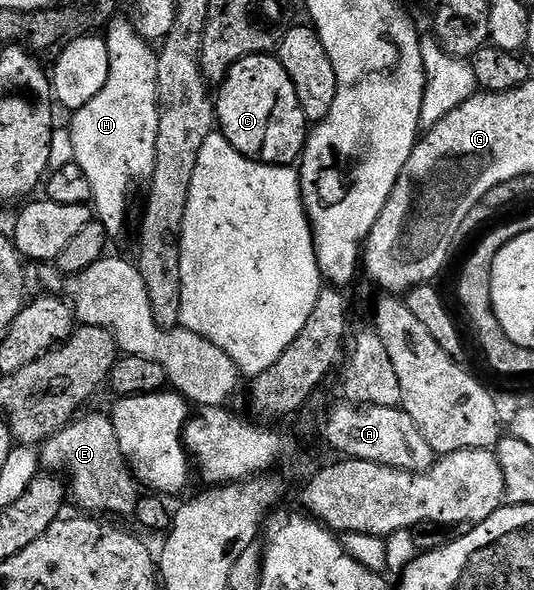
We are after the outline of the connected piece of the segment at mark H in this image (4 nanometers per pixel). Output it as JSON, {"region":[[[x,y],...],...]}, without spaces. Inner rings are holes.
{"region":[[[116,21],[108,26],[109,33],[105,37],[109,52],[107,83],[103,91],[76,110],[69,121],[69,141],[73,144],[76,168],[89,184],[96,220],[98,217],[102,221],[98,222],[110,234],[124,227],[125,216],[129,213],[129,196],[140,185],[142,188],[155,171],[155,141],[160,117],[155,92],[156,64],[141,65],[139,58],[129,57],[129,25]]]}

